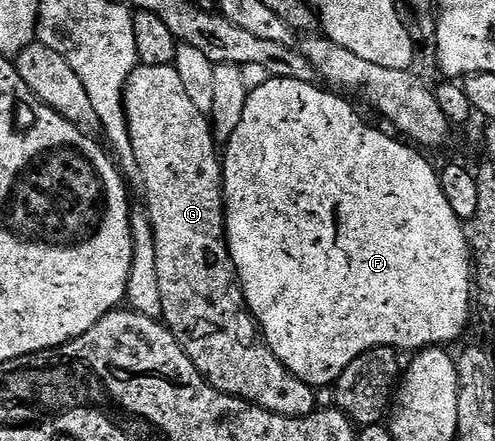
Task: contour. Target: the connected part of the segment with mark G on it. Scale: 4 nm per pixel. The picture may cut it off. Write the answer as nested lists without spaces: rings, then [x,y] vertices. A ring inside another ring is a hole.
[[[138,63],[125,83],[125,113],[131,146],[135,150],[133,163],[143,170],[143,199],[149,203],[147,215],[155,238],[159,294],[163,297],[161,316],[165,327],[173,331],[187,358],[191,358],[199,374],[215,390],[228,396],[238,396],[240,400],[287,418],[303,418],[318,411],[315,390],[291,374],[287,366],[275,358],[249,307],[245,305],[245,295],[225,240],[225,174],[208,115],[191,102],[172,64],[147,66],[142,63]]]

